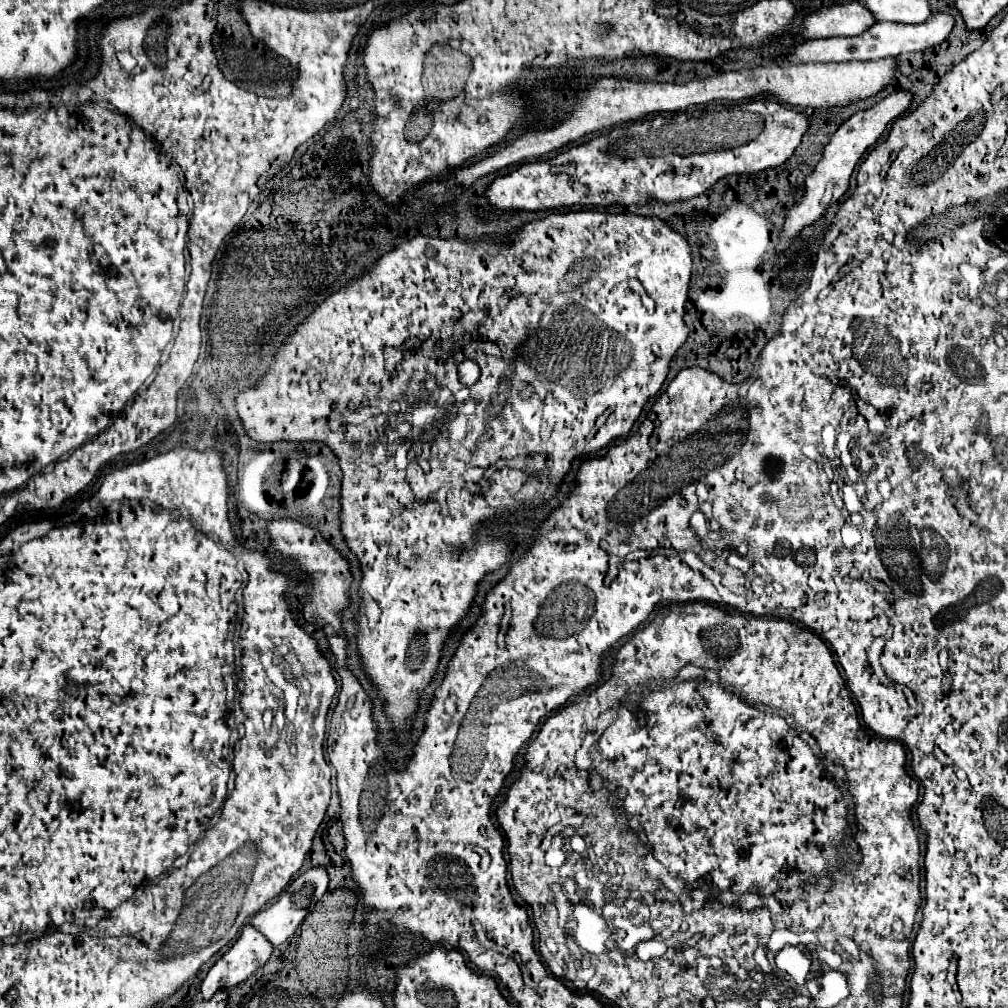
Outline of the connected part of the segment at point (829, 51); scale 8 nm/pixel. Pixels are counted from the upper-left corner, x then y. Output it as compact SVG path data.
M938 13L932 15L926 23L920 25L902 25L902 23L876 23L864 35L858 37L828 37L828 39L812 39L798 43L788 59L792 63L828 63L828 61L870 61L870 59L884 59L884 57L898 57L902 53L916 53L928 47L936 47L948 39L954 27L952 13Z

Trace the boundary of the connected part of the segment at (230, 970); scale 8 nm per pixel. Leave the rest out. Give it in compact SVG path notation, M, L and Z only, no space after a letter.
M248 923L242 929L240 939L208 971L200 989L202 997L210 999L216 991L234 987L248 979L268 961L272 949L274 947L270 945L270 941L258 929L254 929L254 925Z

